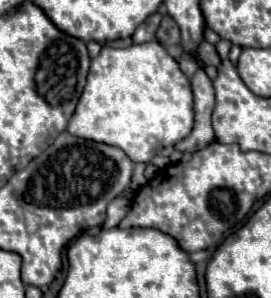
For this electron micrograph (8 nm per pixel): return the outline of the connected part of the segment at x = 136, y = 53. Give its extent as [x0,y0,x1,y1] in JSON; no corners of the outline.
[68,41,194,163]

